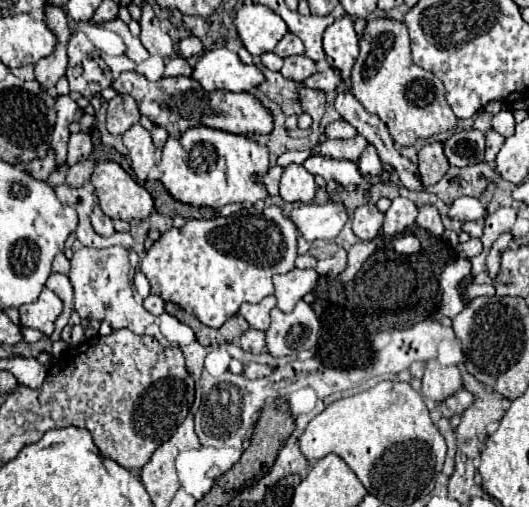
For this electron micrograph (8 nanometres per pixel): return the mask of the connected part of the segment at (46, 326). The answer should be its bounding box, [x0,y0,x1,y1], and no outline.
[20,288,62,336]

